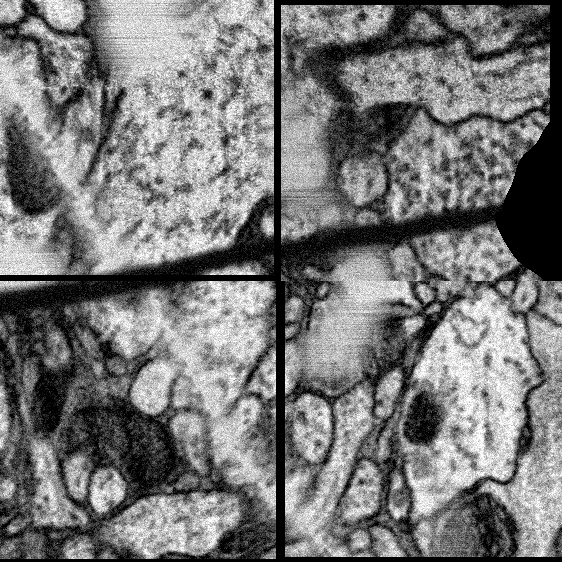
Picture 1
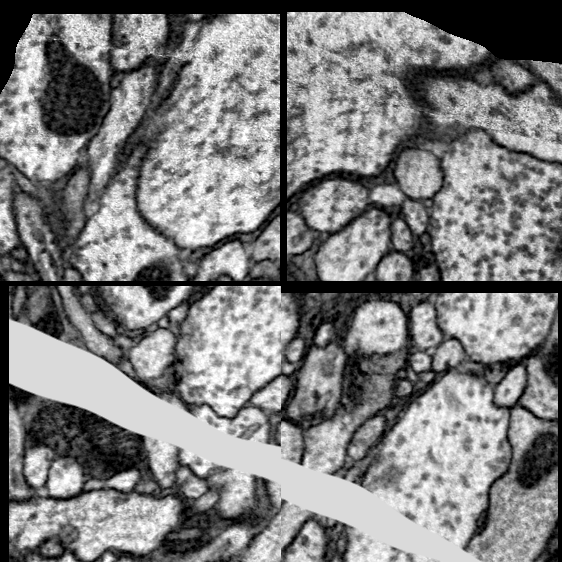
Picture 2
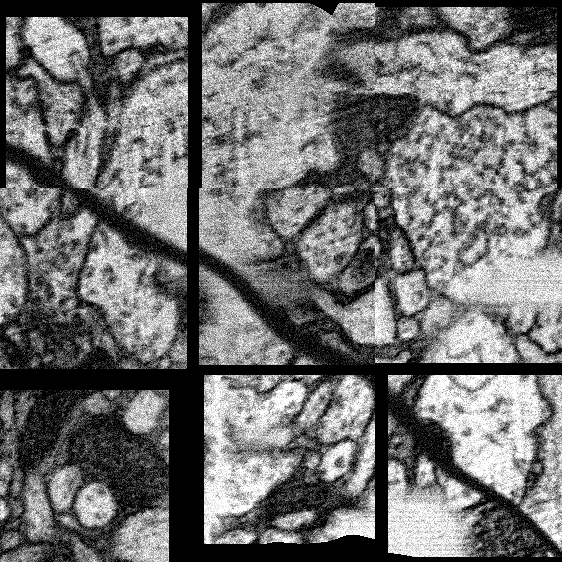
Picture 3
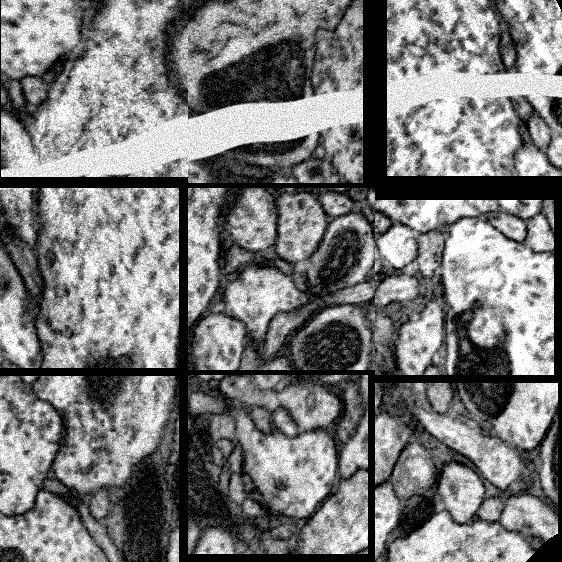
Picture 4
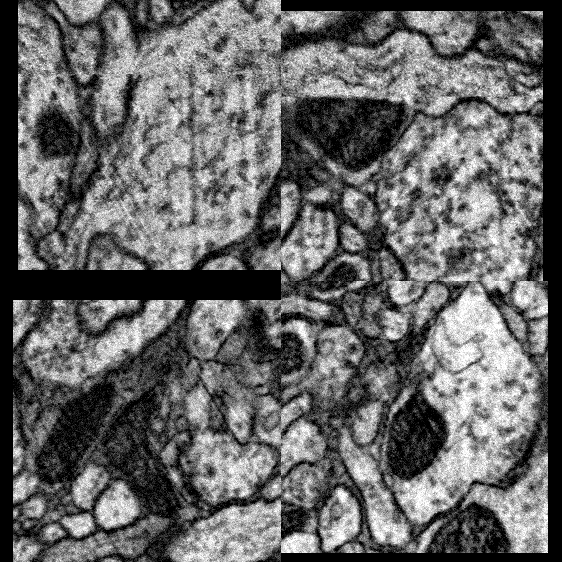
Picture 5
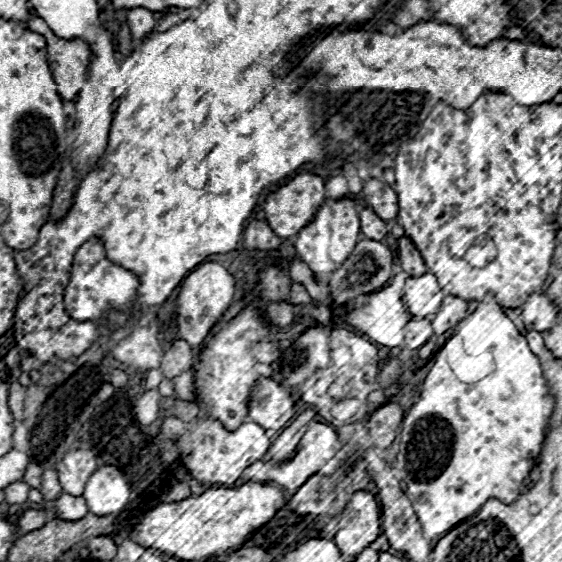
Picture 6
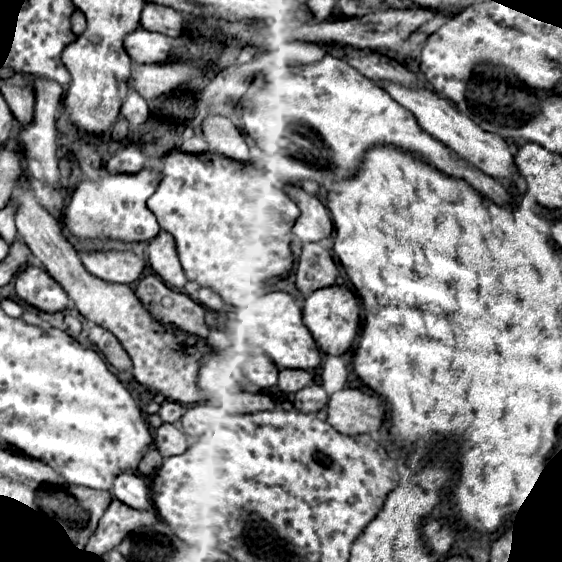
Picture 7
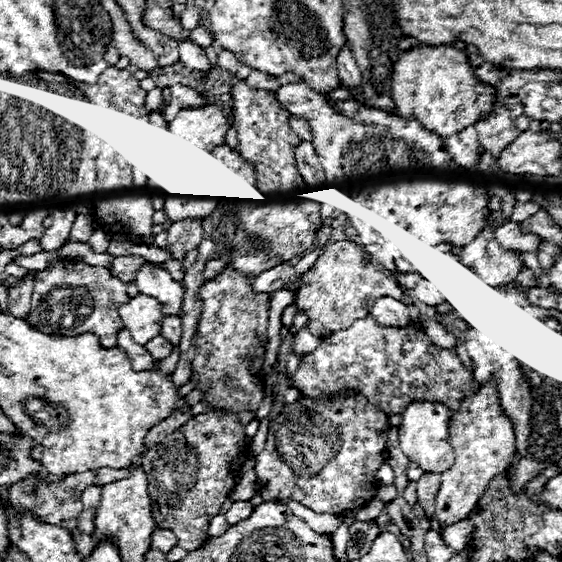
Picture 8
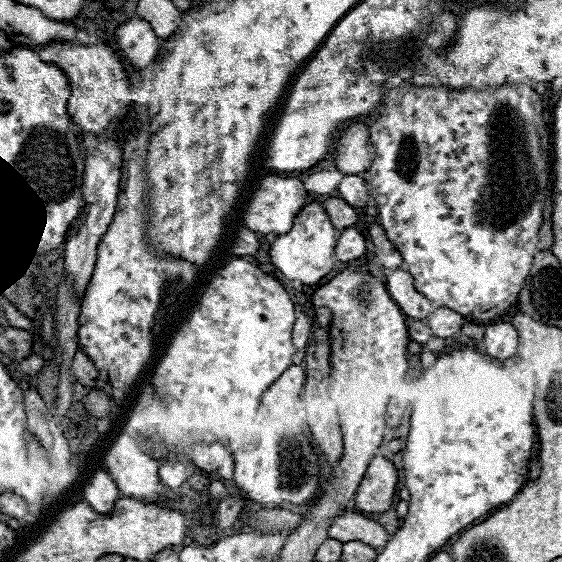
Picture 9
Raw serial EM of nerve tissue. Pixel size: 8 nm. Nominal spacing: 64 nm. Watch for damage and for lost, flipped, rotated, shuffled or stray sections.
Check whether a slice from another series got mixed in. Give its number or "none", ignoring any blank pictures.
8

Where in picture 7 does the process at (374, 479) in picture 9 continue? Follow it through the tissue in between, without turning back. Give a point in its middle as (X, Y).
(33, 285)

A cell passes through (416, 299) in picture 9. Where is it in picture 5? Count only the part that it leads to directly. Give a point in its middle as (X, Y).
(405, 284)

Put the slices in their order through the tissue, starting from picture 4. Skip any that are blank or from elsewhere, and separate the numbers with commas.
4, 5, 6, 3, 1, 2, 7, 9

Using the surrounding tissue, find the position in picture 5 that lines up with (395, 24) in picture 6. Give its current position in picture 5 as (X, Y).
(375, 35)

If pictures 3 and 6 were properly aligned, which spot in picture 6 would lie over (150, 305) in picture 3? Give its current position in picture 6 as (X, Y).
(140, 318)

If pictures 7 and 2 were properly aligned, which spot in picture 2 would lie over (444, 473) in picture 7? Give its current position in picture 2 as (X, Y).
(458, 89)

